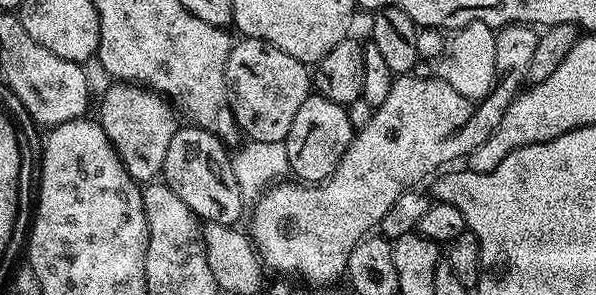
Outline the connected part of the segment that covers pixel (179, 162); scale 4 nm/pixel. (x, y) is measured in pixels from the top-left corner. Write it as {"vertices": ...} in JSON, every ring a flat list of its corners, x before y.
{"vertices":[[184,126,177,127,174,138,170,138,170,147,166,149,166,162,162,173,163,183,167,184,194,214,199,216,201,221,209,224,231,224,237,223,236,219,240,216,240,211,246,208,246,201,240,197,240,187,238,178,234,178,232,169,232,158,229,149,224,149,224,144,218,137,204,126]]}

